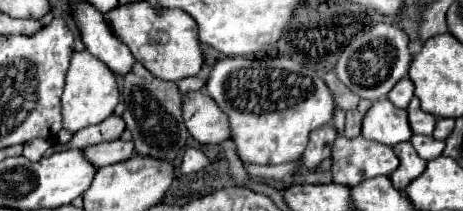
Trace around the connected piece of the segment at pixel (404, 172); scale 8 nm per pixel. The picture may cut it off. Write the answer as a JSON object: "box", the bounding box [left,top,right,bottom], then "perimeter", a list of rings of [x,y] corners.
{"box":[390,142,426,190],"perimeter":[[[402,142],[402,144],[394,146],[394,154],[398,156],[400,166],[394,174],[390,174],[390,182],[396,190],[404,190],[414,178],[418,178],[424,172],[426,160],[418,158],[418,154],[410,146],[410,142]]]}

